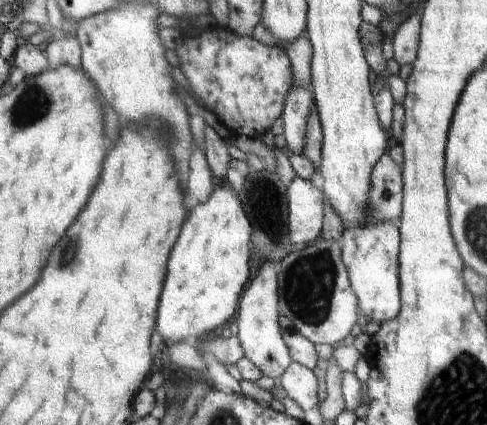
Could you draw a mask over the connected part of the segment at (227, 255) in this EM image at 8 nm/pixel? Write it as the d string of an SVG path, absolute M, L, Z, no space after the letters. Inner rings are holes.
M227 180L216 182L207 201L197 203L187 221L185 221L185 233L181 233L177 249L173 249L173 261L169 261L169 281L165 281L165 301L161 301L161 325L157 325L159 333L167 343L177 343L193 335L197 339L191 339L189 342L197 343L205 339L209 331L214 331L223 323L227 323L237 311L237 305L240 305L249 281L249 257L251 257L249 243L253 227L243 211L239 195L233 191Z

